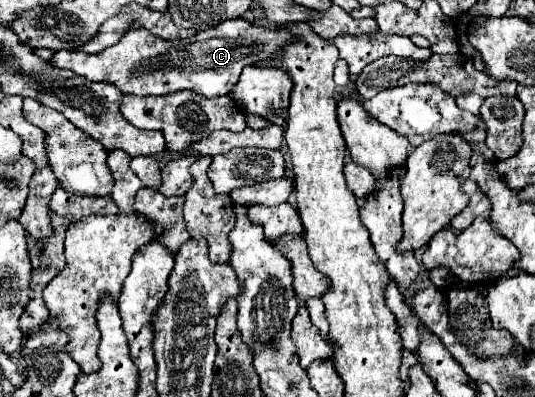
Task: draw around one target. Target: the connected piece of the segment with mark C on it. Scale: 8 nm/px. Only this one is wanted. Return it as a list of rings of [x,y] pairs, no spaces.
[[[245,19],[223,21],[211,29],[199,31],[195,37],[185,41],[167,41],[147,33],[145,29],[131,29],[111,49],[89,55],[81,51],[55,51],[51,65],[59,69],[69,69],[83,75],[87,81],[113,83],[123,95],[167,95],[181,89],[191,89],[203,97],[227,95],[239,81],[243,67],[255,65],[267,59],[273,51],[279,51],[291,33],[285,29],[263,29],[253,27]]]

